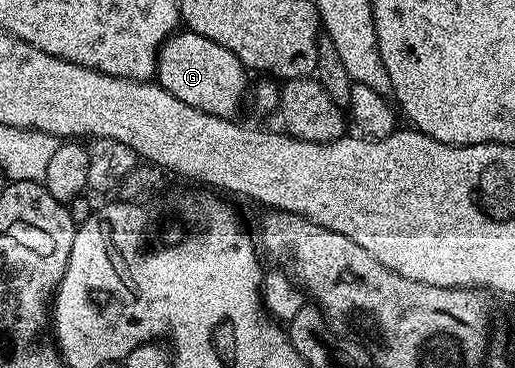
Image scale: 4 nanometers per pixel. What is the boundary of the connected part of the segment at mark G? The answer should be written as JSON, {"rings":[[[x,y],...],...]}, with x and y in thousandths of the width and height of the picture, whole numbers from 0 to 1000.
{"rings":[[[365,82],[338,87],[305,149],[303,226],[340,255],[348,277],[363,277],[363,288],[379,288],[379,299],[394,299],[412,315],[452,321],[462,313],[458,304],[468,280],[480,272],[476,204],[476,177],[441,136],[441,125],[425,125],[425,114],[410,114],[410,103]]]}

